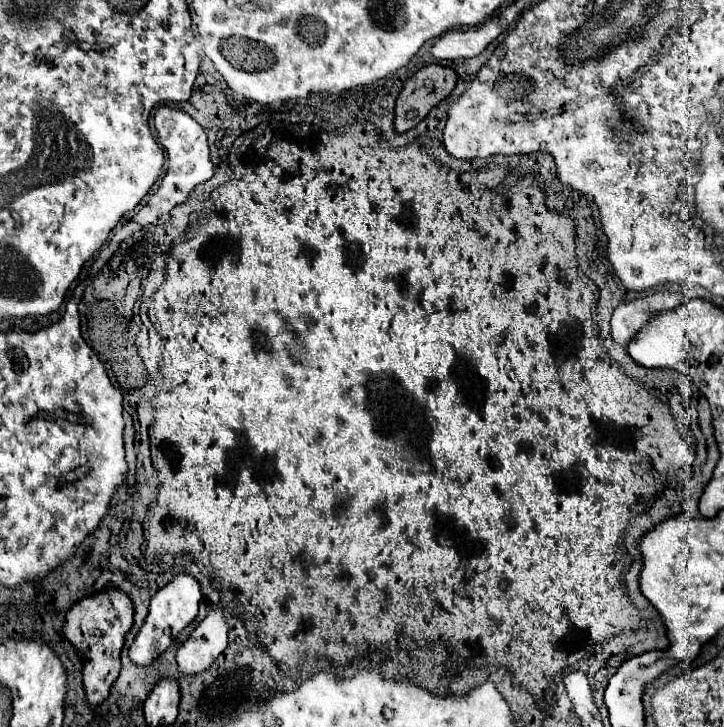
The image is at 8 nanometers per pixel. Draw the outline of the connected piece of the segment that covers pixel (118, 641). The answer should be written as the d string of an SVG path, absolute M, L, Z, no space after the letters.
M105 588L103 592L81 598L67 612L63 634L77 648L83 660L83 684L91 706L101 704L109 696L109 688L119 676L119 668L121 668L119 654L131 624L133 624L133 602L119 588Z

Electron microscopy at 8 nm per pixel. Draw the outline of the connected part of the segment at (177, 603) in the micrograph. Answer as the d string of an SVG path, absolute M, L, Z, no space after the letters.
M177 574L169 584L165 584L161 590L155 592L151 598L149 606L149 616L145 618L145 624L141 626L139 634L135 636L131 648L129 648L129 658L135 664L149 664L157 656L161 656L175 640L175 636L195 620L199 602L201 602L201 588L199 582L191 574Z

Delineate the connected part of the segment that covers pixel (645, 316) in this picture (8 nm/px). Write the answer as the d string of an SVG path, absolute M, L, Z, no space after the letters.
M655 292L645 298L623 302L615 308L611 316L611 336L619 346L629 346L629 342L659 314L673 310L679 304L679 294L675 292Z

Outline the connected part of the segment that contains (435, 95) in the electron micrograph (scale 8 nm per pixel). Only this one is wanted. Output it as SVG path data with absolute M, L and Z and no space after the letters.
M431 64L413 74L397 96L395 132L403 134L417 126L433 106L451 94L457 74L451 68Z

